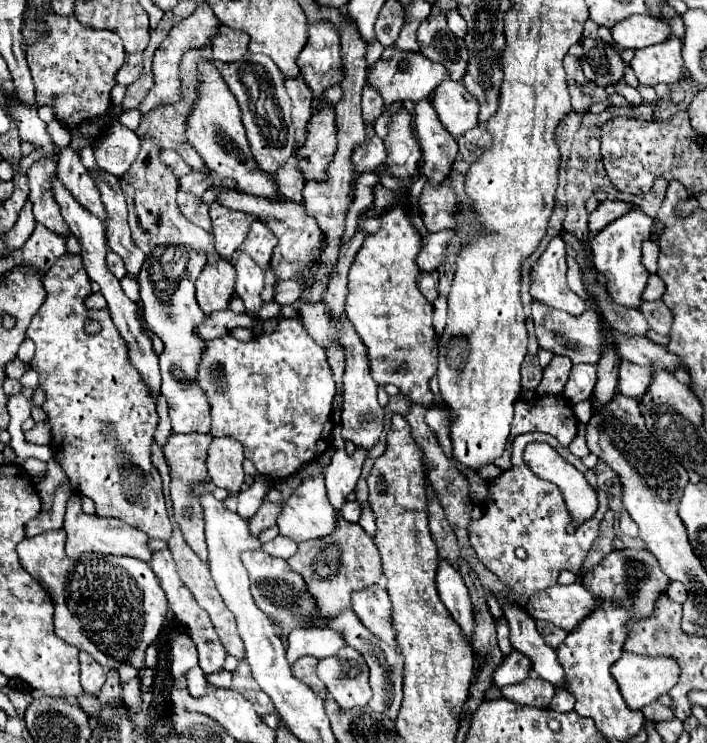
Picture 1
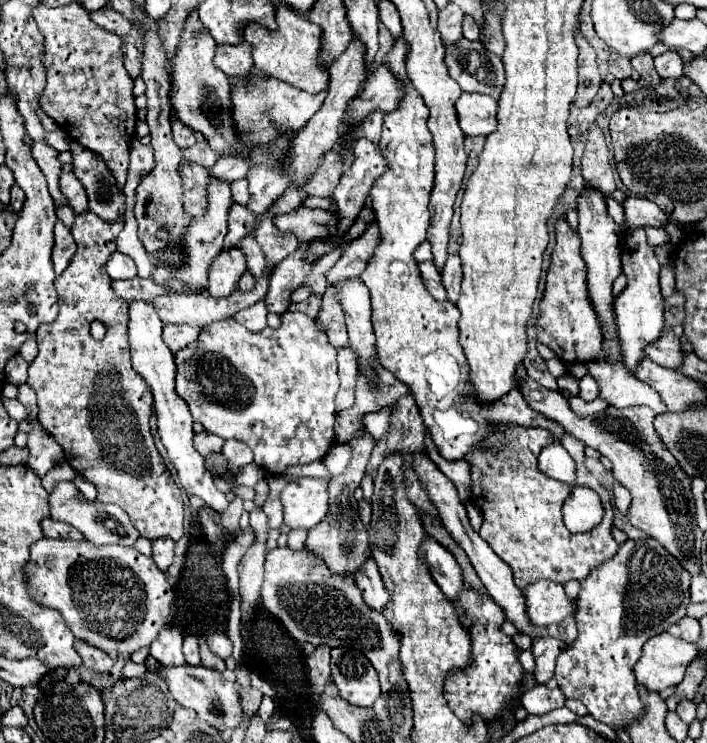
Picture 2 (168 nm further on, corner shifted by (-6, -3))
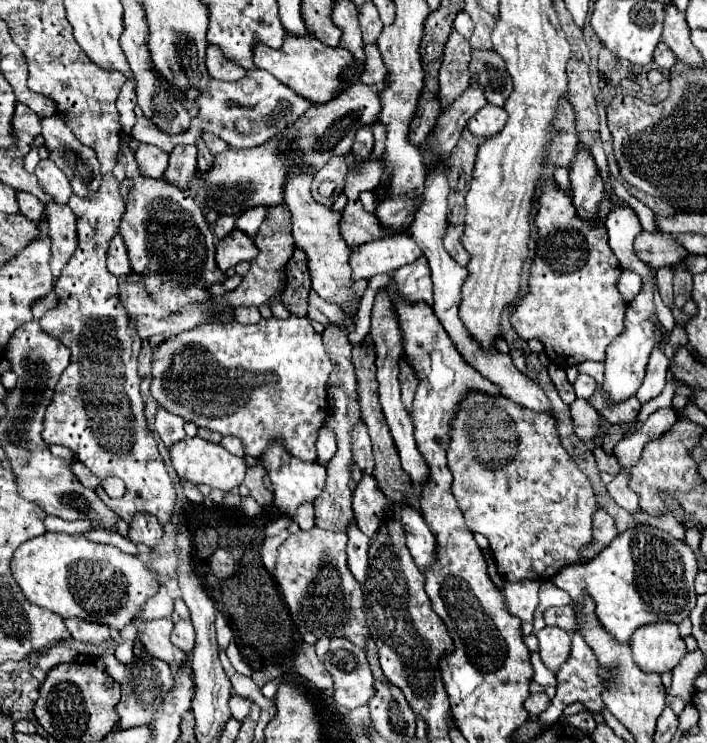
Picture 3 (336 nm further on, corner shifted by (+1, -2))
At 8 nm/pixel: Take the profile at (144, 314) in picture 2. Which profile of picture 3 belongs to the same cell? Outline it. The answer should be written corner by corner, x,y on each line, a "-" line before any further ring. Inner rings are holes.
157,407
155,431
159,433
159,437
163,439
167,449
171,447
171,443
179,443
179,439
185,437
183,425
185,425
185,421
179,415
171,415
171,411
163,411
163,407

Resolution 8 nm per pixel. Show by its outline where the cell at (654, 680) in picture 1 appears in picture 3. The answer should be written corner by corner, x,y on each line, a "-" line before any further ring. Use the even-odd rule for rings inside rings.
651,623
631,635
631,651
641,671
663,675
679,665
687,647
675,623

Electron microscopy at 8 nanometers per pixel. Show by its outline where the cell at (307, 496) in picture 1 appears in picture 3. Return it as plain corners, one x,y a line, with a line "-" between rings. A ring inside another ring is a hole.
273,445
267,449
267,453
263,455
263,467
269,473
271,483
273,483
275,507
287,517
293,517
297,507
301,507
303,503
313,503
319,497
319,493
323,491
325,467
319,463
305,463
295,457
289,457
287,451
279,445

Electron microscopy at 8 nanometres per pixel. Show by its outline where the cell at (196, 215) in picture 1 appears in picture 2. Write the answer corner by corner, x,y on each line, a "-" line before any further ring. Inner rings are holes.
182,160
180,178
184,188
184,208
190,216
200,216
206,210
206,180
210,180
210,172
194,162

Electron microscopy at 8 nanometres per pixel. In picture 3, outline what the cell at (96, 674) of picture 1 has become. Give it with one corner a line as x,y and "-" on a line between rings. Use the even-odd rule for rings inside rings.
65,619
65,625
75,641
83,641
89,645
101,645
109,639
109,629
105,625
87,623
81,619

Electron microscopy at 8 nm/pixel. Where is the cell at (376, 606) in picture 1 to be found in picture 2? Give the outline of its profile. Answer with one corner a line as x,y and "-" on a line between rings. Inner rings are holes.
368,556
366,562
362,564
362,568
354,572
354,578
356,578
358,588
362,590
362,596
364,596
366,604
370,608
374,608
376,612
382,612
382,608
388,604
390,596
384,590
384,584
380,580
378,566
374,564
374,558
372,556

